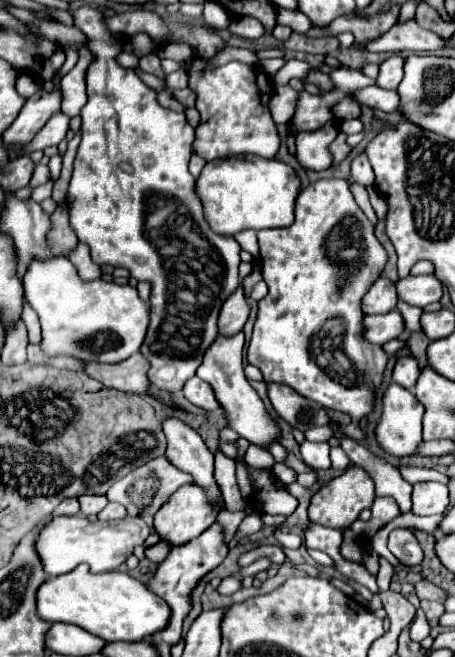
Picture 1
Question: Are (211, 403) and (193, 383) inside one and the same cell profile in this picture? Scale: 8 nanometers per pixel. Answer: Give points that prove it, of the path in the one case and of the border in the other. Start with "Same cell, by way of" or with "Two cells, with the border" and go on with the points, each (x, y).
Same cell, by way of (196, 399)

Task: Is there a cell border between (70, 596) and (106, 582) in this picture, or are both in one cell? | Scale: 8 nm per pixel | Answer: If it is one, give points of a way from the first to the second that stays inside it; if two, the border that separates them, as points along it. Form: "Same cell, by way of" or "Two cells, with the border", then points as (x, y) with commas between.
Same cell, by way of (88, 588)

